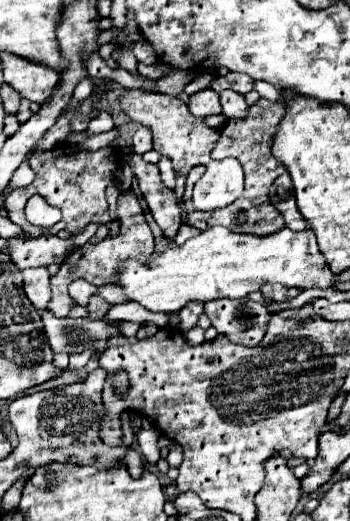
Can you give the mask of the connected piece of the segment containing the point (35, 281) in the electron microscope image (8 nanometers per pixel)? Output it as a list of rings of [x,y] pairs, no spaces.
[[[45,267],[25,269],[23,271],[23,289],[29,297],[29,301],[37,309],[45,309],[51,299],[51,285],[49,285],[49,273]]]

